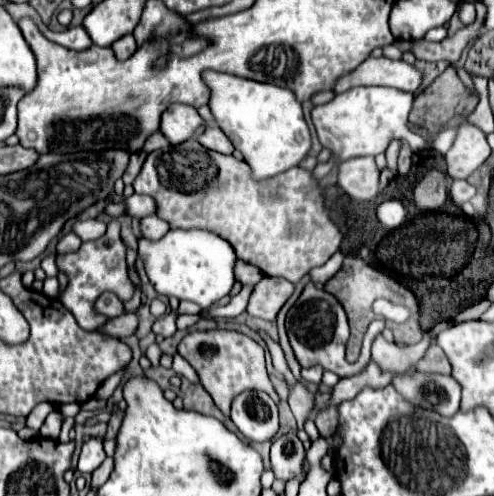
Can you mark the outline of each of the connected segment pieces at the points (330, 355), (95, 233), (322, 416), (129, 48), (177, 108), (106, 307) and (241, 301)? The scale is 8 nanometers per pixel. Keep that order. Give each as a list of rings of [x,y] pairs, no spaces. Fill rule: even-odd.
[[[314,283],[306,285],[306,289],[302,291],[300,299],[296,301],[296,305],[288,311],[286,331],[288,331],[294,355],[296,355],[298,363],[302,367],[320,365],[324,371],[332,371],[338,377],[348,377],[348,375],[360,373],[370,361],[370,345],[372,343],[364,343],[362,345],[362,353],[360,353],[356,363],[348,363],[346,361],[344,351],[346,351],[348,335],[350,335],[346,313],[342,309],[340,301],[334,295],[330,295],[324,289],[318,289]]]
[[[98,219],[76,221],[74,231],[82,241],[92,241],[92,239],[98,239],[98,237],[102,237],[106,233],[106,225],[102,221],[98,221]]]
[[[330,407],[328,411],[316,413],[316,427],[320,431],[320,437],[332,437],[338,429],[338,409]]]
[[[132,33],[124,35],[122,39],[118,39],[118,41],[112,45],[112,49],[114,49],[114,53],[116,53],[118,59],[128,59],[128,57],[136,51],[136,39],[134,39],[134,35],[132,35]]]
[[[174,103],[172,107],[168,107],[168,111],[162,113],[160,131],[170,141],[170,145],[180,145],[186,139],[192,139],[196,129],[203,125],[206,125],[206,122],[194,107]]]
[[[104,293],[104,295],[100,295],[100,299],[96,301],[96,309],[98,309],[102,315],[106,315],[108,319],[118,317],[118,315],[124,313],[122,301],[118,299],[116,293]]]
[[[244,285],[242,291],[238,295],[232,297],[232,301],[228,305],[223,305],[208,312],[204,317],[207,318],[224,318],[234,319],[246,311],[246,305],[248,305],[248,299],[250,299],[250,293],[252,293],[252,285]]]

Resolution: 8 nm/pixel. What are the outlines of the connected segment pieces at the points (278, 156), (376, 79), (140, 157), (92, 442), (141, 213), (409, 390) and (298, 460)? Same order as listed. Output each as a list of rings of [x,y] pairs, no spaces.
[[[204,71],[204,81],[212,89],[210,109],[216,123],[230,137],[234,147],[244,153],[244,161],[252,167],[254,179],[276,177],[306,159],[312,149],[312,131],[292,91],[220,71]]]
[[[368,57],[358,69],[350,75],[338,79],[334,91],[344,93],[352,87],[396,87],[402,91],[416,93],[422,87],[424,73],[406,61],[392,61],[386,57]]]
[[[144,151],[131,154],[128,167],[122,176],[122,180],[125,185],[132,185],[145,162],[147,155],[148,154]]]
[[[90,437],[80,451],[76,471],[78,473],[92,473],[94,469],[98,469],[102,465],[104,459],[106,459],[106,455],[102,449],[102,437]]]
[[[132,195],[126,199],[126,215],[130,217],[146,217],[146,215],[152,215],[156,213],[156,205],[154,205],[154,199],[148,197],[148,195]]]
[[[418,371],[416,375],[402,375],[392,381],[400,395],[418,407],[434,409],[444,417],[452,417],[460,409],[462,387],[454,377],[430,375]]]
[[[290,431],[286,435],[280,435],[272,439],[270,459],[272,459],[272,471],[276,479],[292,479],[302,471],[302,461],[306,457],[306,451],[302,447],[302,441],[298,439],[296,431]]]

